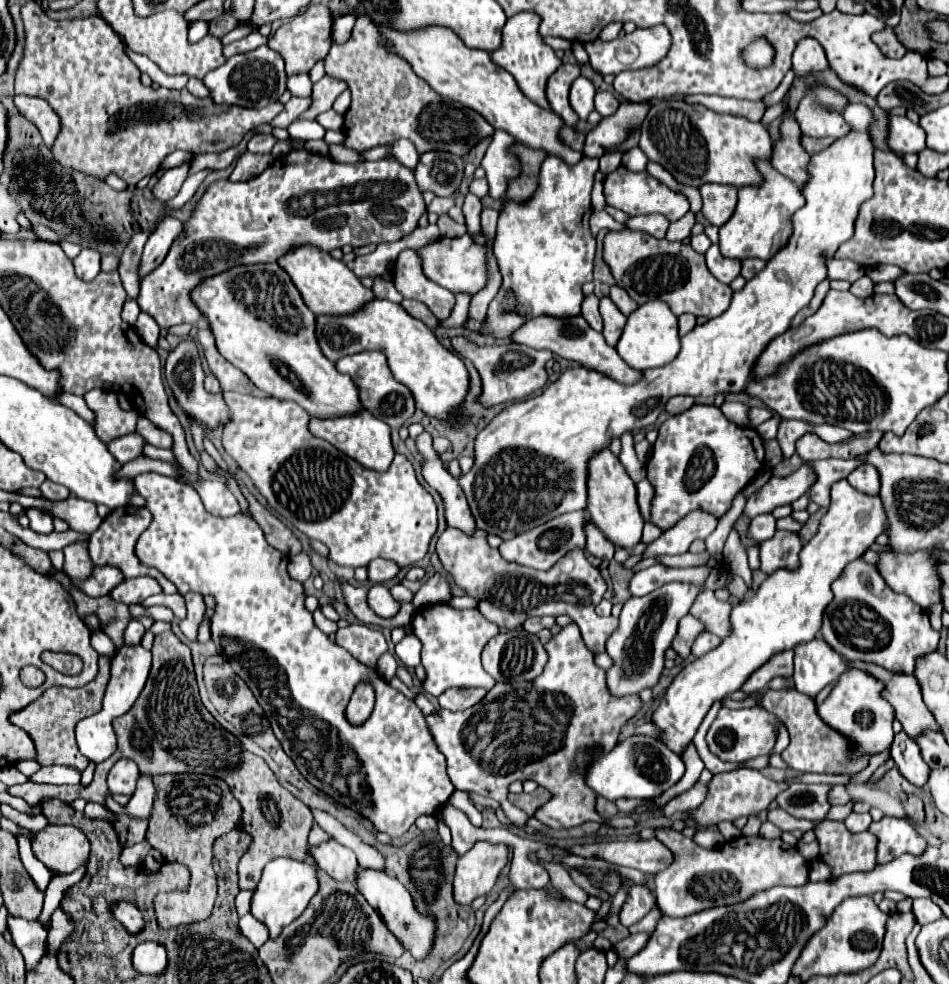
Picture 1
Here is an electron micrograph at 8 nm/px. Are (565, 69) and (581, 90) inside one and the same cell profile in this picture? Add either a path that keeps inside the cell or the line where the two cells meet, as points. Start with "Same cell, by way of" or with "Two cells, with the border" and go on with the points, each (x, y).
Two cells, with the border (579, 119), (579, 116), (576, 114), (576, 112), (574, 112), (574, 109), (570, 104), (569, 91), (572, 87), (573, 81), (581, 76)

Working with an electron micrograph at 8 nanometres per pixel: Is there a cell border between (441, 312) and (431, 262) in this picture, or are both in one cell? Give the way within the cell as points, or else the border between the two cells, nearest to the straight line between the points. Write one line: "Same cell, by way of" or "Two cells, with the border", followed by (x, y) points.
Two cells, with the border (416, 251), (422, 261), (424, 276), (428, 280), (435, 282), (438, 286), (447, 288), (455, 295)

